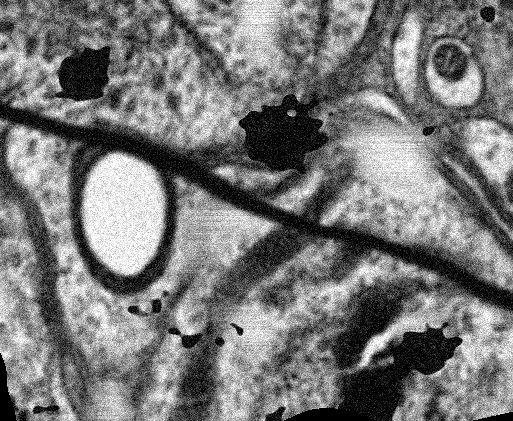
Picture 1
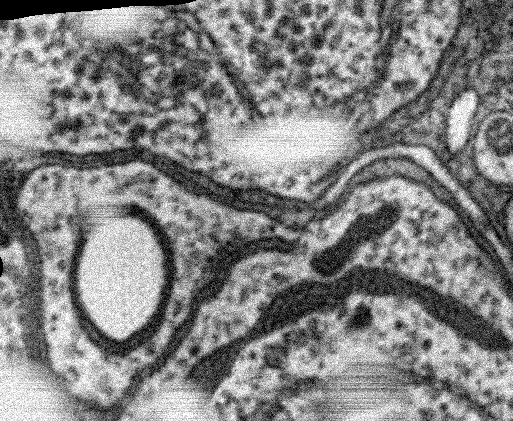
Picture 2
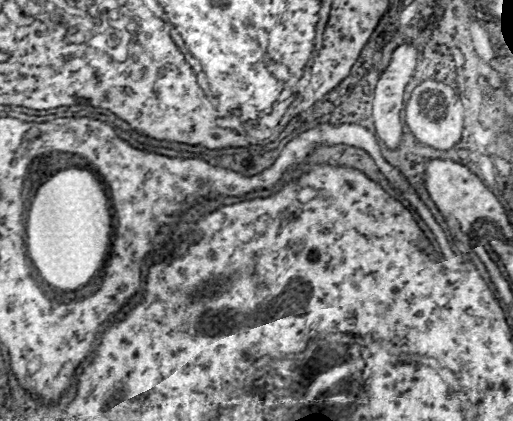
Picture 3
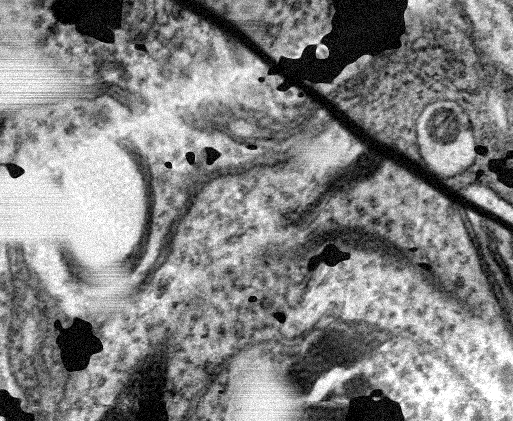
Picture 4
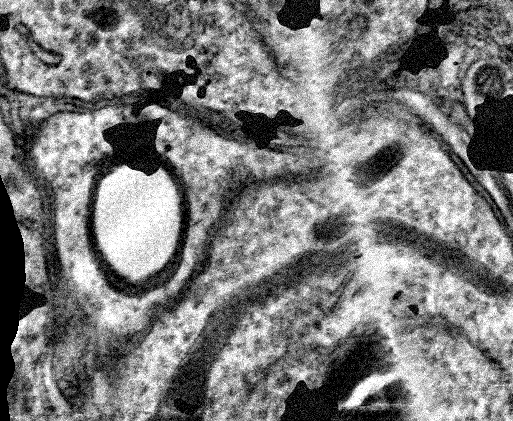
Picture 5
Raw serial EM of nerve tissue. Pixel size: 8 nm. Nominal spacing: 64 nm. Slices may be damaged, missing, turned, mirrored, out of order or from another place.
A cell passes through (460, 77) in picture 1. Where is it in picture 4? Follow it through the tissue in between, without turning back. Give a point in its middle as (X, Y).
(445, 137)

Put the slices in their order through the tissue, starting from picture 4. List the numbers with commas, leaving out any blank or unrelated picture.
4, 5, 2, 1, 3

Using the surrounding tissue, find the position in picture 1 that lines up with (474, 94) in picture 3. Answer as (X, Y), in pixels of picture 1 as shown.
(489, 43)

